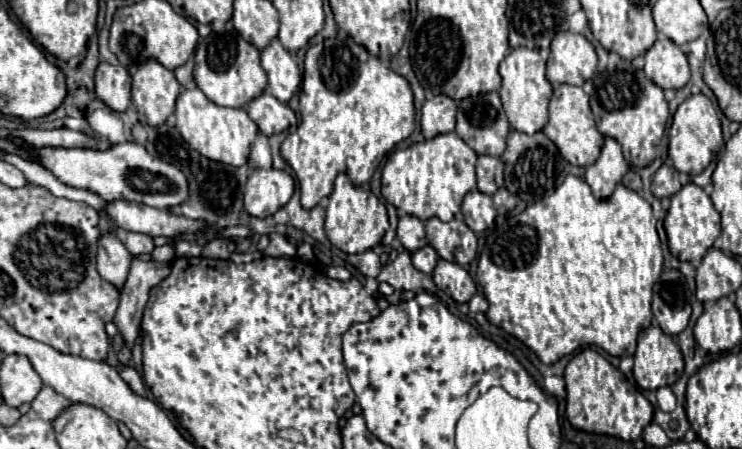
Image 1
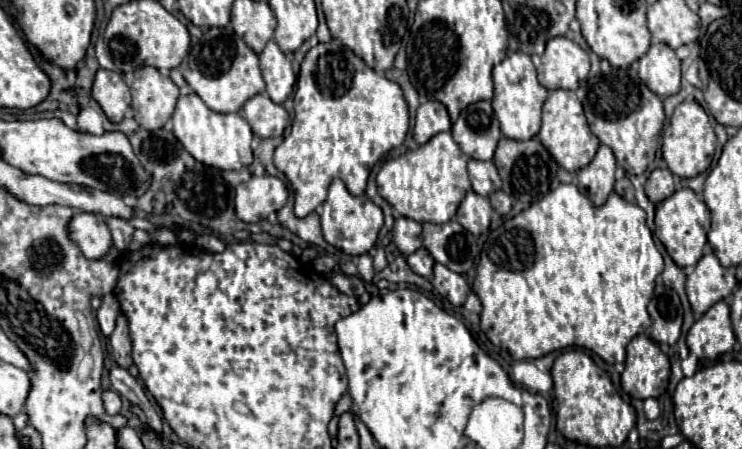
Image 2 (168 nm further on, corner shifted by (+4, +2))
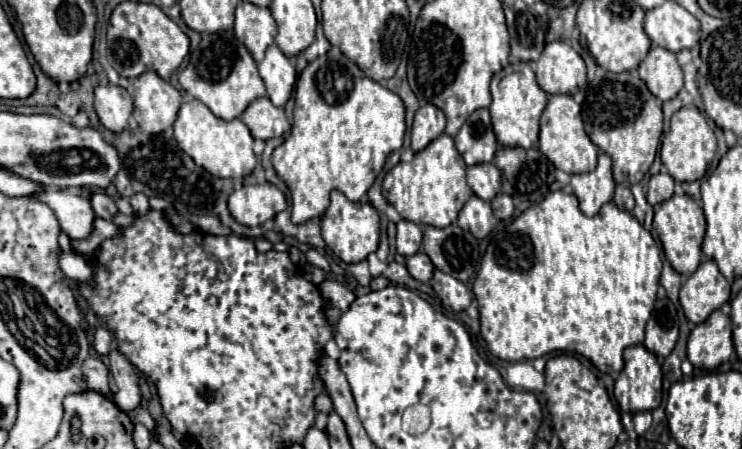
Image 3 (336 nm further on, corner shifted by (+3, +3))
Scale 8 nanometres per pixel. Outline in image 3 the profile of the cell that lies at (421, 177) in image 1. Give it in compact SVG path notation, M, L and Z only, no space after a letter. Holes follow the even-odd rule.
M446 133L434 139L426 149L416 153L410 165L398 163L386 175L382 193L396 207L402 219L432 227L448 227L450 223L454 223L464 203L472 197L472 189L466 183L466 163L456 151L452 137Z

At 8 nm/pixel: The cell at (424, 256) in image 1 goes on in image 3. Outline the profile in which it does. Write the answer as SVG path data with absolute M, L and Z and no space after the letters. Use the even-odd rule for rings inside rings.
M422 251L416 255L410 255L406 259L406 269L410 269L410 275L420 283L428 283L432 279L432 273L434 273L432 261Z

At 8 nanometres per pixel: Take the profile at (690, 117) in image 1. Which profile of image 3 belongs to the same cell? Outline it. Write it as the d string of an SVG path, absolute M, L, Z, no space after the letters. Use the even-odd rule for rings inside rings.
M682 107L672 115L670 121L670 135L662 139L660 147L660 159L666 165L670 177L674 181L684 183L684 181L698 181L706 175L710 161L714 159L716 153L716 135L710 129L706 117L696 109L696 107Z

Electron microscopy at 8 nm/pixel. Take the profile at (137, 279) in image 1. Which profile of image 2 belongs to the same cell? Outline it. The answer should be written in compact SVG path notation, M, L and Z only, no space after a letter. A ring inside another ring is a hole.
M119 312L119 318L117 318L117 326L109 338L109 344L111 344L111 354L115 358L115 362L121 366L121 368L129 368L131 366L131 338L129 338L129 322L125 318L125 314Z

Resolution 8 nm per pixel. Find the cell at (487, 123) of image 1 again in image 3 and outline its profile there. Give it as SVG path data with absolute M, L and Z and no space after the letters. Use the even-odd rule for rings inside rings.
M488 109L474 111L454 137L454 143L466 165L492 161L498 151L498 141L492 131Z

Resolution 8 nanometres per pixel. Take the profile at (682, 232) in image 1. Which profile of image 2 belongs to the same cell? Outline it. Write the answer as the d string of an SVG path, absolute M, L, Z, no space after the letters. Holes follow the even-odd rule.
M681 188L657 206L655 226L657 226L655 236L663 242L669 256L673 258L673 262L681 268L695 266L699 262L699 258L703 256L703 248L707 244L711 214L709 214L709 208L705 206L705 202L699 200L691 188Z

